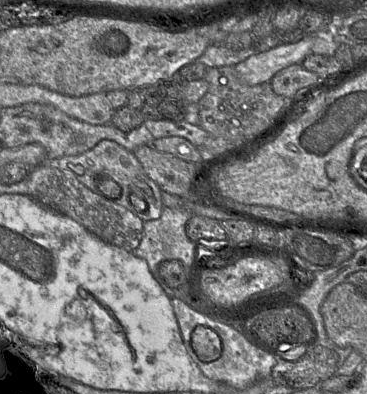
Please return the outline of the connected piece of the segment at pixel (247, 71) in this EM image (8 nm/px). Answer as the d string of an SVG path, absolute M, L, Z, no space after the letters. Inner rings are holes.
M305 35L297 43L282 44L268 51L253 55L235 65L240 81L249 86L270 82L282 69L301 64L312 53L314 35Z

